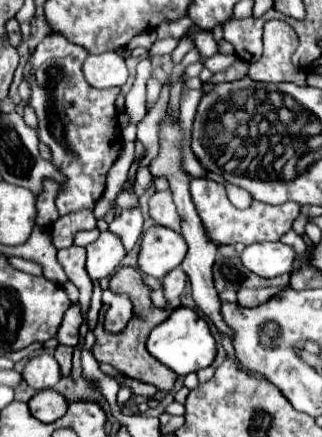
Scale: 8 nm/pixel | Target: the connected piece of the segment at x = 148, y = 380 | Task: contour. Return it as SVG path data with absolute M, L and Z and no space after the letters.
M119 268L113 278L111 278L111 290L113 292L125 292L129 294L131 302L133 302L133 310L135 310L135 318L129 320L129 324L125 326L125 330L121 330L119 334L111 334L107 332L103 326L97 326L95 328L95 346L93 346L93 356L97 362L105 362L105 364L111 364L115 370L119 370L121 374L129 376L129 378L135 378L135 380L141 380L145 384L153 384L159 392L171 392L173 390L173 384L177 380L177 374L173 370L169 370L167 366L163 366L161 362L157 362L151 354L147 354L145 350L145 338L147 334L157 326L161 324L165 318L167 318L167 312L161 310L161 308L155 308L149 300L149 288L143 286L141 282L141 274L139 270L135 268Z

